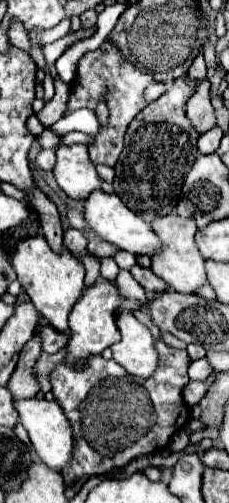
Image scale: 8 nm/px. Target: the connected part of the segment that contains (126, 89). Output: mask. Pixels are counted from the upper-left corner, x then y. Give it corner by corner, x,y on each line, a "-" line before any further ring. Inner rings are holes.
104,41
104,45
100,49
90,51
80,59
76,79
70,85
68,111
80,109
80,107
88,107
88,109
94,111
100,97
106,97
106,103
108,103
108,109
110,109
108,129
100,129
94,143
88,147
94,165
98,165
98,163
110,165
110,167
116,165
118,155
122,153
122,147
124,147
126,125
148,105
144,101
144,89
150,83
152,83
152,75
136,69
132,61
124,61
122,55
116,51
116,47
112,47
108,41

